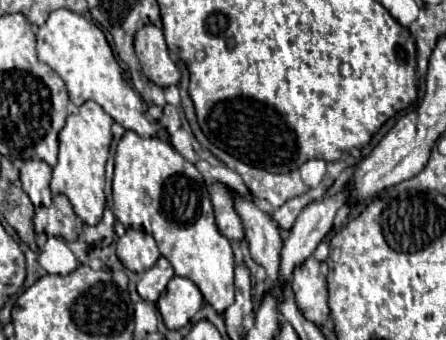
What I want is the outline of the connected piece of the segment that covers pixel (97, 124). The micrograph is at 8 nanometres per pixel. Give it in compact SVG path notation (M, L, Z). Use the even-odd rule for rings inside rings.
M92 100L84 102L76 114L70 114L66 126L62 128L58 142L60 154L58 164L54 166L50 188L52 194L66 194L74 206L78 218L86 224L94 226L104 212L106 196L104 196L104 166L110 156L110 142L113 140L110 126L114 120Z

